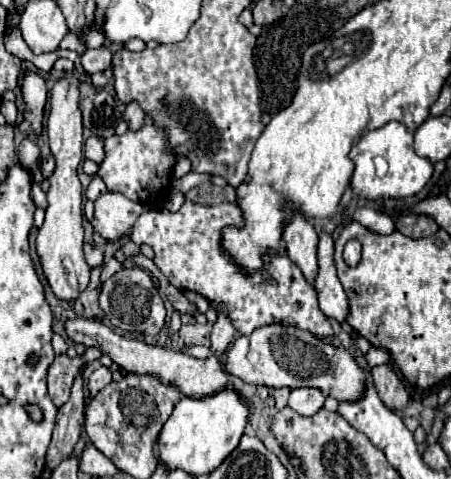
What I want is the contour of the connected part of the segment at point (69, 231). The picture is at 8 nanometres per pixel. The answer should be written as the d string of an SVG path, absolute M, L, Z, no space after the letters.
M73 73L57 79L51 91L51 111L47 117L47 137L57 167L49 179L51 181L51 187L47 191L49 207L45 211L45 223L37 235L37 255L41 257L41 265L53 293L63 301L79 297L79 293L89 283L89 271L91 271L83 259L81 183L77 179L77 167L83 157L83 123L81 123L79 103L81 103L79 79Z

